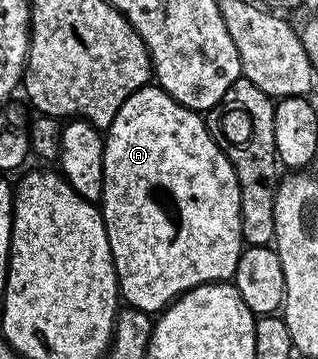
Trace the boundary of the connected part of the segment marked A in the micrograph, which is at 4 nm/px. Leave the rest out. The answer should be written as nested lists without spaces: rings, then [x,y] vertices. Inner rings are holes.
[[[155,84],[143,86],[134,92],[118,108],[114,120],[109,124],[104,139],[104,183],[102,196],[98,203],[100,215],[104,218],[106,236],[112,253],[112,263],[116,269],[118,294],[124,298],[133,310],[141,310],[153,316],[172,305],[181,294],[199,286],[207,286],[210,282],[223,282],[231,279],[236,273],[236,265],[240,259],[242,239],[240,237],[240,189],[234,168],[223,149],[210,136],[207,121],[197,111],[178,104],[178,100],[170,97],[166,91]]]

